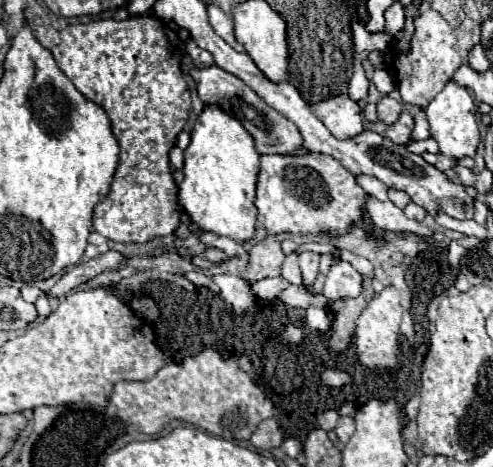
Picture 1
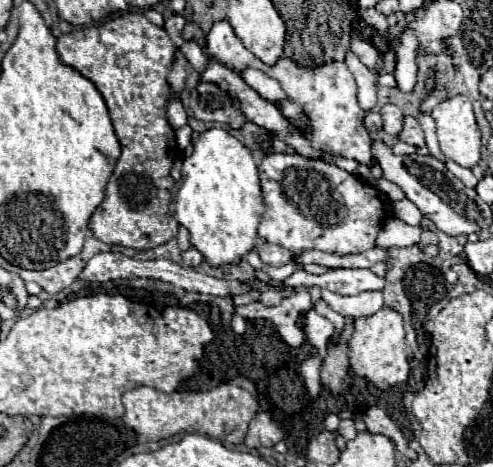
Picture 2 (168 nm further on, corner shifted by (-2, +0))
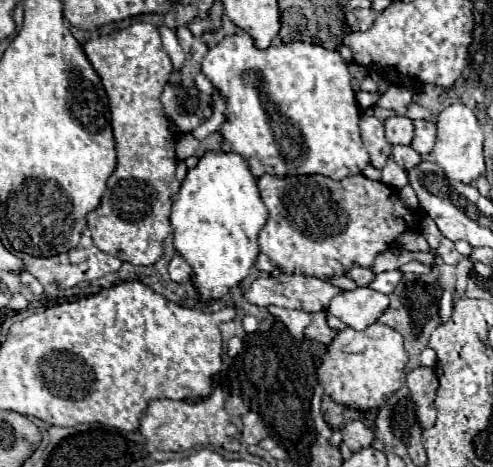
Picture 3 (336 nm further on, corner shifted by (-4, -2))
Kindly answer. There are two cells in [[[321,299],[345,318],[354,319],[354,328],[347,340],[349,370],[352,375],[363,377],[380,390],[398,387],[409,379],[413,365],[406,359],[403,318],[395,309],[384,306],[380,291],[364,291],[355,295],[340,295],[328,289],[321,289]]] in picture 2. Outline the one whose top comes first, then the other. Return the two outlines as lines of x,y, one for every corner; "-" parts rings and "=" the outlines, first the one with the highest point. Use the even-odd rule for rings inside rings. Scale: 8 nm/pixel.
321,289
321,299
345,318
371,317
383,309
384,297
380,291
364,291
355,295
340,295
328,289
=
380,309
371,317
359,317
354,321
354,328
347,340
349,352
349,370
352,375
363,377
372,386
380,390
398,387
409,379
413,365
406,359
405,332
403,318
395,309

